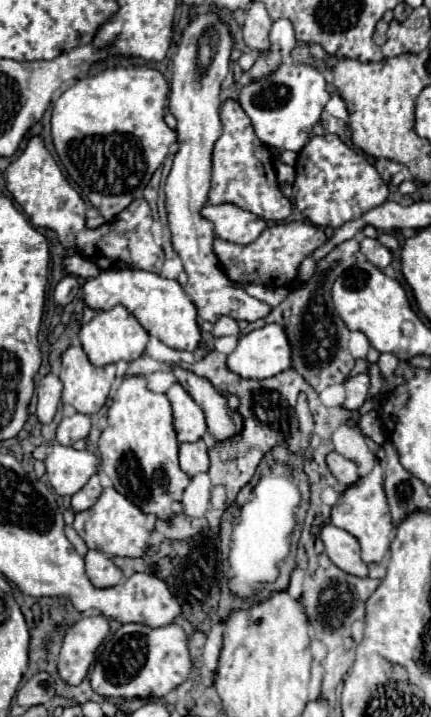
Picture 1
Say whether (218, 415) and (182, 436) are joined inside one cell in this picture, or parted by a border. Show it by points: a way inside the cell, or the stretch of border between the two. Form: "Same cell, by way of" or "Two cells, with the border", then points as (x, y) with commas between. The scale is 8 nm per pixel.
Two cells, with the border (177, 383), (183, 386), (191, 395), (191, 398), (205, 412), (208, 432)

